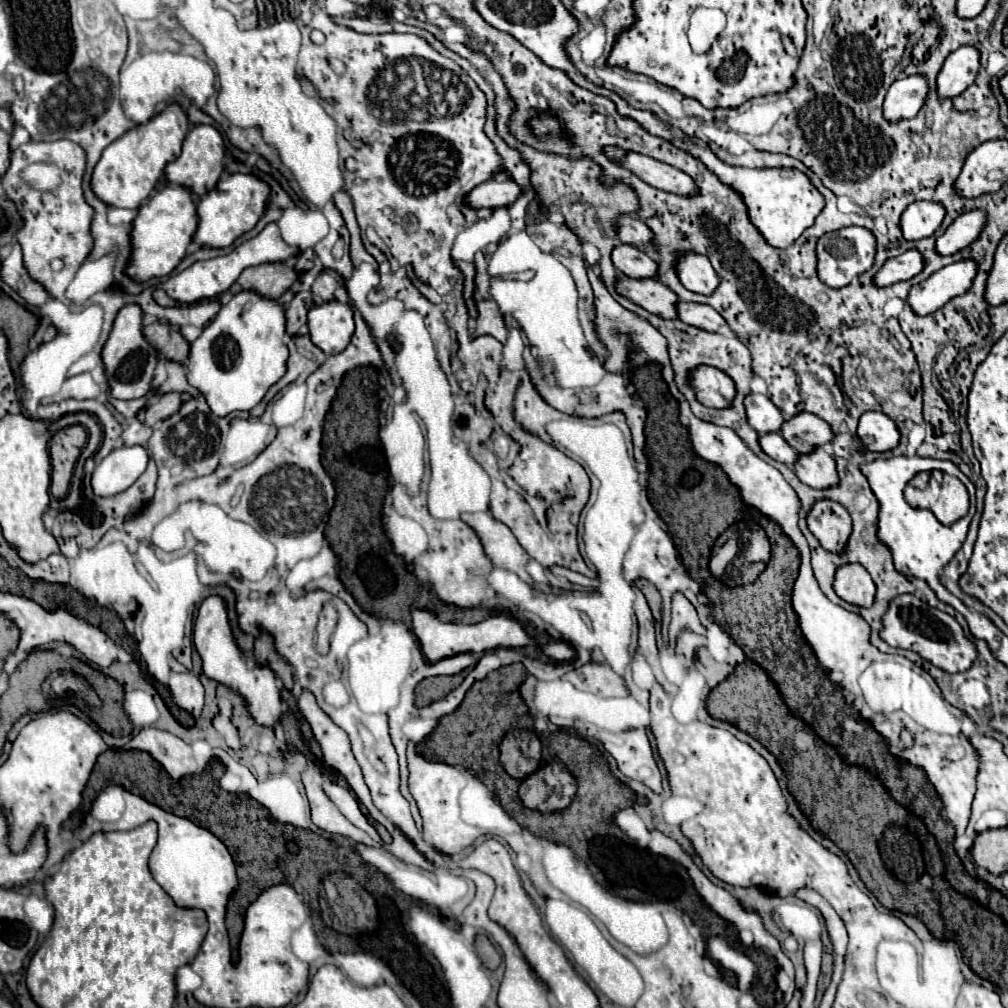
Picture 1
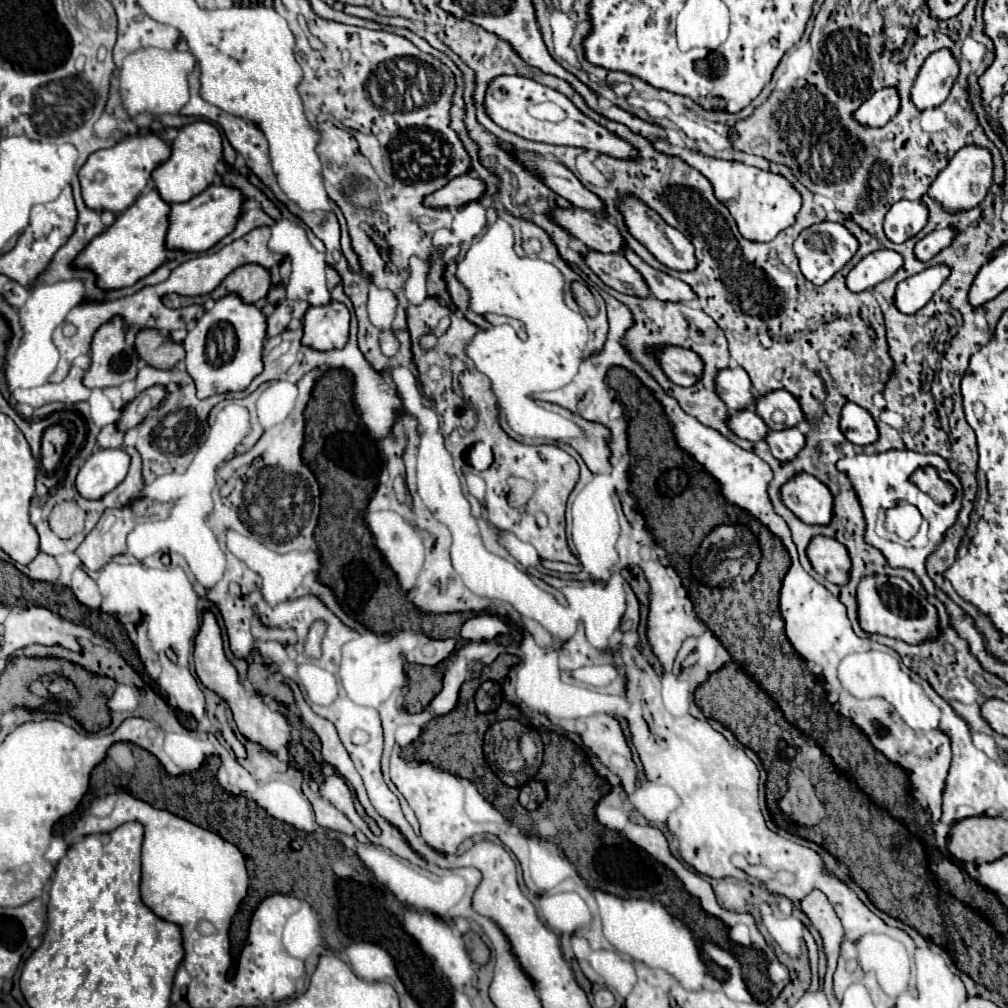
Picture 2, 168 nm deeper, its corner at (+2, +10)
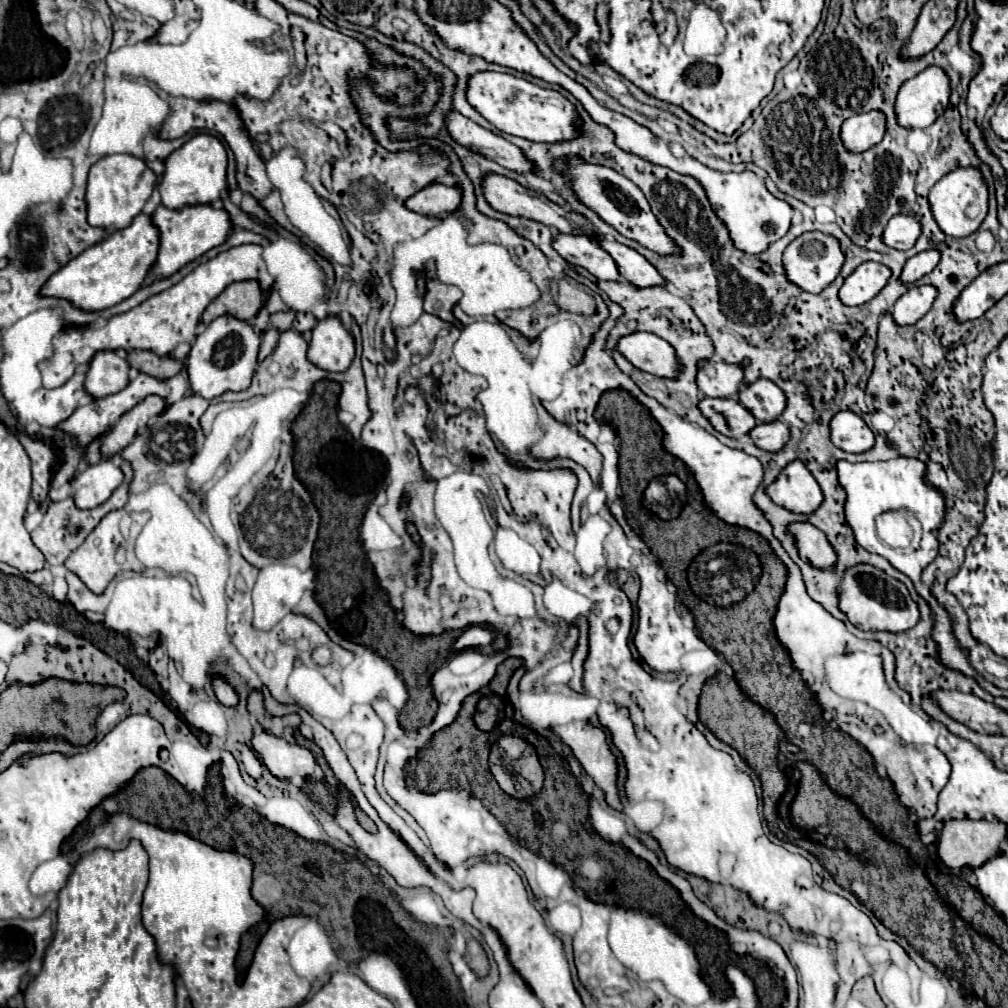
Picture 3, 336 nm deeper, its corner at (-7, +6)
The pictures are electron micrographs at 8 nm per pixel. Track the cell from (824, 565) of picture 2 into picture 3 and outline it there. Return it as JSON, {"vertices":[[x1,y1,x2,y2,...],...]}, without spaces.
{"vertices":[[796,521,796,523,788,525,788,533,792,533,792,537,796,537,796,549,798,549,798,555,802,561,808,559,814,567,820,567,820,569,834,567,836,553,830,547,824,533,820,533,820,529,816,529,814,525]]}

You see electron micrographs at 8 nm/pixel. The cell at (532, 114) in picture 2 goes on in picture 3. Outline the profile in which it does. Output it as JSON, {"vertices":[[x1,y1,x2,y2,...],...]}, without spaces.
{"vertices":[[480,71,468,77,466,89,468,103,496,129,518,135,530,141,566,141,578,135,578,113,574,105,564,99,558,91,542,89,526,79,512,77,508,73,494,73,494,71]]}

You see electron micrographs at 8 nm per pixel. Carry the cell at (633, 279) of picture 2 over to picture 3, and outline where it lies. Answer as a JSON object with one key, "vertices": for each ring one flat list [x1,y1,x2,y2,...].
{"vertices":[[556,233,556,237,552,237,552,247,562,259,566,259,572,265,584,267,598,279,622,281,612,257,584,235]]}

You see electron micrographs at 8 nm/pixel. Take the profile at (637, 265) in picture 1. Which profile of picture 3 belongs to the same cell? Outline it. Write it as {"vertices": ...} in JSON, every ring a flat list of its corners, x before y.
{"vertices":[[496,173,484,175,482,191,484,191,486,201,492,205,492,209,496,209,500,213,508,213,508,215,518,215,518,217,540,221,540,223,544,223,548,227,558,229,560,233,572,233,572,235,590,235,590,233,594,233,592,227,588,227,588,221,582,215,578,215,574,211,564,211,560,205,548,201,544,195,540,195,540,193,528,189,528,187,522,187,520,183,508,179,508,177,502,177,502,175,496,175]]}

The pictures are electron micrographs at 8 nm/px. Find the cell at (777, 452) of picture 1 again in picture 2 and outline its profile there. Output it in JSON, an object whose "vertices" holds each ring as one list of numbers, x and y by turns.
{"vertices":[[743,409,729,419,729,427,743,439,749,441,765,441,769,429,763,425,763,419,753,411,753,409]]}

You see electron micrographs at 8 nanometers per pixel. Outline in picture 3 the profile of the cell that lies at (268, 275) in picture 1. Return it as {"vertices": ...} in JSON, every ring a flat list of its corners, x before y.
{"vertices":[[242,281,228,285,202,313,202,323,210,323,216,317,232,315,240,321,252,321,262,309,262,291,256,281]]}

